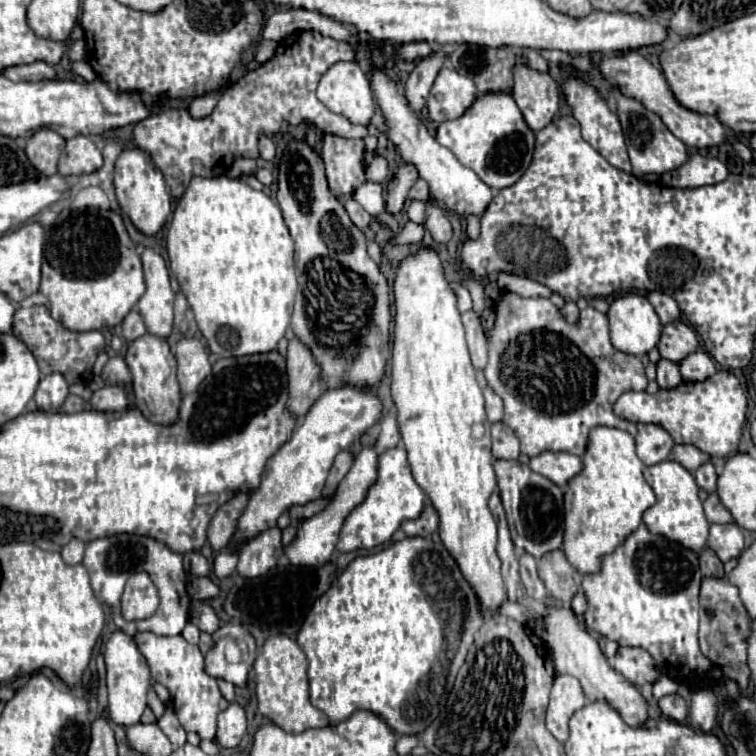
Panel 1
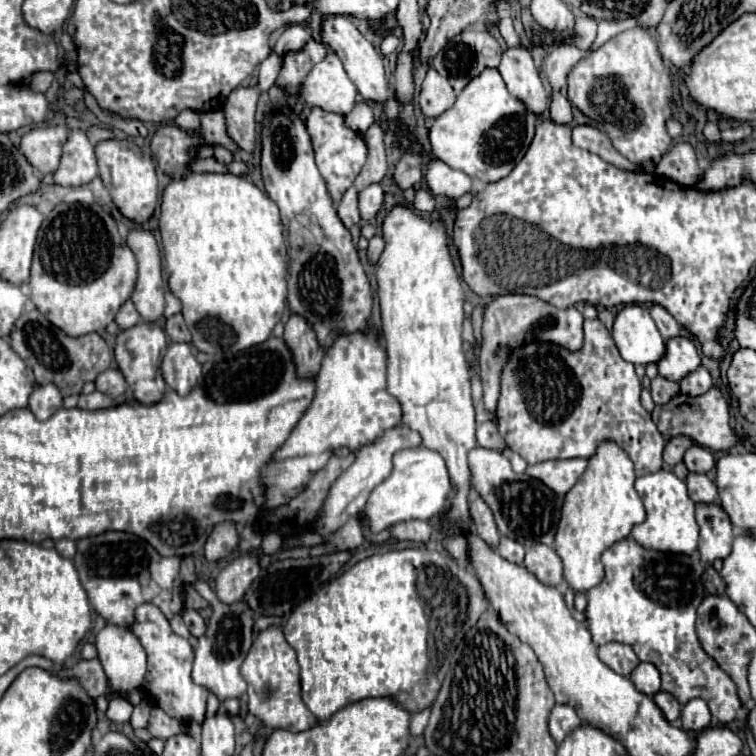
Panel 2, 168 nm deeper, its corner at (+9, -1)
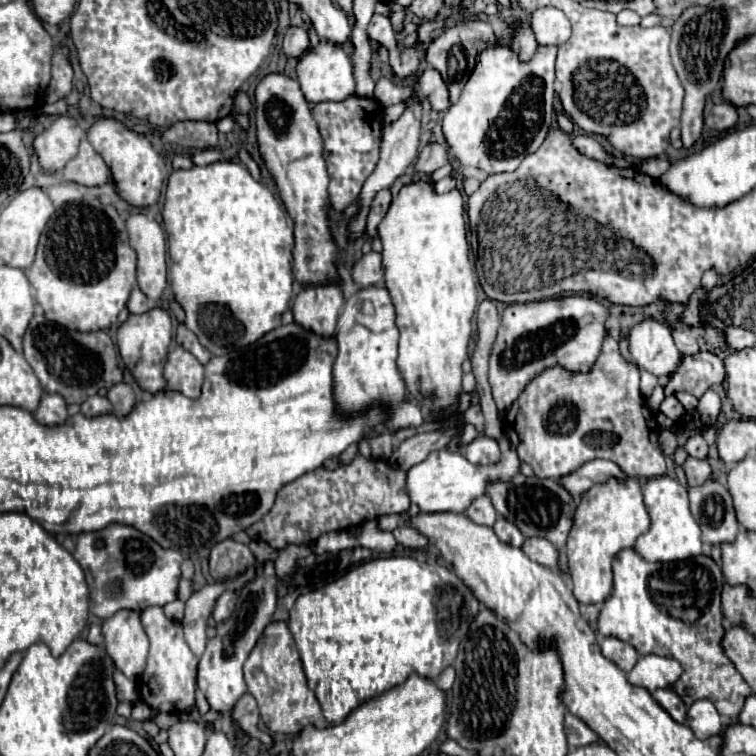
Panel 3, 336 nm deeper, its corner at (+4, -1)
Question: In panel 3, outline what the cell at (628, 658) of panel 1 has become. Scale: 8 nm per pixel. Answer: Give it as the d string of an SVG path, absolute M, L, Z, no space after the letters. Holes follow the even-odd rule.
M606 637L600 647L602 647L602 655L612 663L616 663L624 673L628 673L640 659L638 651L630 643L624 643L616 637Z

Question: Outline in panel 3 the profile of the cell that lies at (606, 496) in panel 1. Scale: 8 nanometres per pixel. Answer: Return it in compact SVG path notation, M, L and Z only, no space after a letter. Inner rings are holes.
M610 477L604 483L596 483L582 495L574 513L574 525L566 541L566 557L574 597L580 603L602 603L610 595L612 589L610 563L614 555L622 549L632 547L638 535L646 533L648 527L650 517L642 501L640 479L636 477Z

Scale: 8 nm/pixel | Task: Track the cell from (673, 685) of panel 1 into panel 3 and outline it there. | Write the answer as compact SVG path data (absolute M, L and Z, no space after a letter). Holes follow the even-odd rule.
M644 655L638 659L634 669L628 673L628 681L636 687L644 687L650 693L662 687L672 687L680 677L682 667L678 661L658 655Z

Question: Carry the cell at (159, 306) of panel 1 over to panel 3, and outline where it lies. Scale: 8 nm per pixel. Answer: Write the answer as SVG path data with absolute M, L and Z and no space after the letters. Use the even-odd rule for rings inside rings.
M130 215L126 221L130 245L138 253L138 287L150 301L160 301L166 289L166 237L162 227L146 215Z

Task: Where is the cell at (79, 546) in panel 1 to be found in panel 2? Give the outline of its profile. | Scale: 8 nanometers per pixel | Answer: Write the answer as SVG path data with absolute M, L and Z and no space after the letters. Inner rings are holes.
M59 539L59 541L55 543L55 549L57 549L63 557L69 557L69 559L71 559L71 557L75 555L75 551L77 551L77 549L75 549L75 543L73 543L71 539Z

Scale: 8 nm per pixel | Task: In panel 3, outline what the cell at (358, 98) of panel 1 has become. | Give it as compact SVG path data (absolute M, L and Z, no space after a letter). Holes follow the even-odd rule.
M318 43L318 47L312 47L310 51L300 57L298 67L298 83L302 87L302 93L308 103L322 103L322 101L344 101L350 95L356 93L356 81L352 73L350 57L342 51L340 45L330 43Z

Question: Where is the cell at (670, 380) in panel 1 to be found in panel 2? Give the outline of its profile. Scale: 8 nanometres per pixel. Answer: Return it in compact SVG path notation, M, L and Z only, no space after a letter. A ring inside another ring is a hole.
M655 377L651 381L651 397L653 397L655 405L665 405L677 395L679 395L679 385L677 383L667 381L663 377Z

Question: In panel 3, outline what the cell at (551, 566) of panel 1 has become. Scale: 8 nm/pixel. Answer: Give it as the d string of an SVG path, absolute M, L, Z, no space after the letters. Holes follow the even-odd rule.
M542 537L526 539L526 543L522 545L522 551L532 561L536 561L548 569L558 569L558 549L554 545L550 545L550 541L546 541Z

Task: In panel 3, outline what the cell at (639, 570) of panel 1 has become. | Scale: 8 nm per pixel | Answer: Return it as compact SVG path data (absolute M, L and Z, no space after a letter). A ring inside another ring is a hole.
M622 549L612 561L612 571L614 571L614 587L612 593L602 603L598 617L598 633L604 637L616 637L620 641L630 643L640 655L654 653L676 659L682 665L682 675L672 685L672 689L682 697L686 705L692 705L698 699L710 699L720 715L738 717L746 697L750 695L750 687L718 645L724 629L720 609L720 591L724 577L720 567L712 561L712 557L698 555L684 561L650 563L642 559L636 549Z

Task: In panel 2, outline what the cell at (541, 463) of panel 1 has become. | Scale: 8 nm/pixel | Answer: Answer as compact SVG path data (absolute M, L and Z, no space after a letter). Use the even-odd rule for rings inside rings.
M563 459L563 461L545 461L539 465L529 465L527 473L541 479L549 489L559 495L565 495L587 469L587 459Z

